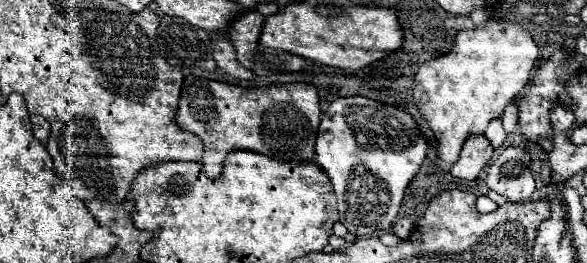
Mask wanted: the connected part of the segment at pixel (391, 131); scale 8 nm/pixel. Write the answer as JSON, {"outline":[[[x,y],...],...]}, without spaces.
{"outline":[[[347,96],[333,100],[323,114],[315,150],[317,164],[333,184],[339,222],[355,236],[377,236],[393,226],[405,188],[423,166],[429,144],[421,138],[415,118],[403,108]]]}

